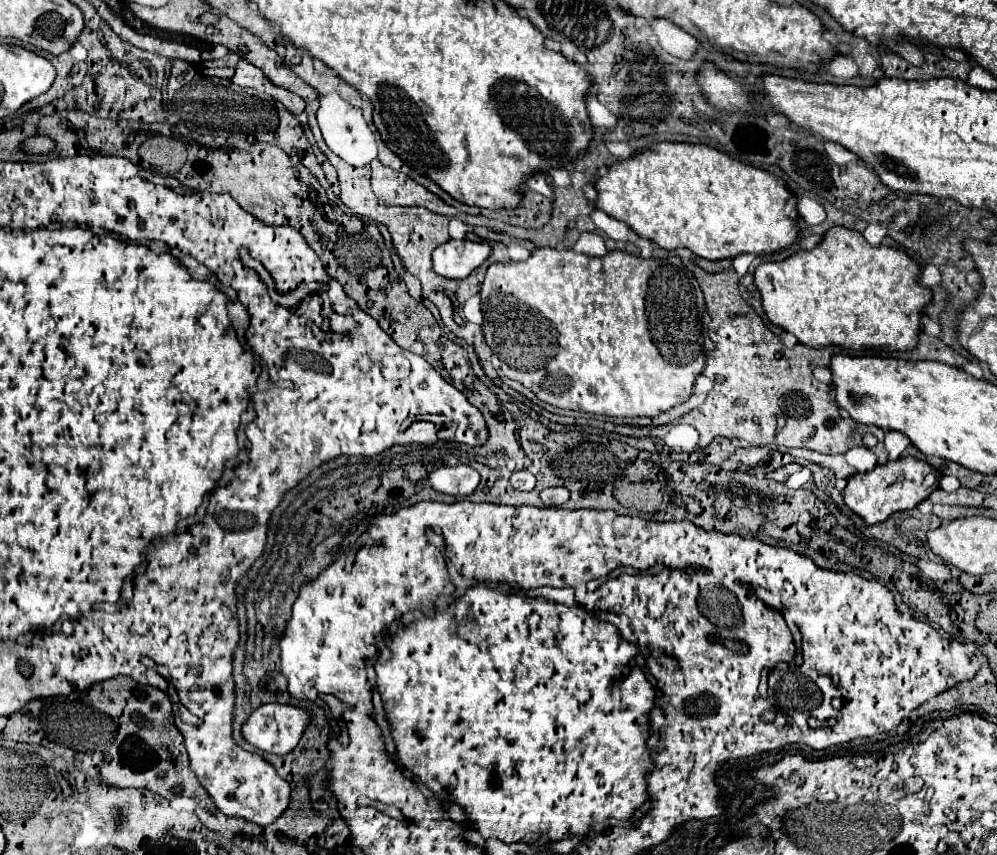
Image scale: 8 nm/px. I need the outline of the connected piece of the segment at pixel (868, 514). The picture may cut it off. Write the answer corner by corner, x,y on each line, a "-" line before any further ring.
897,458
887,464
875,466
871,472
853,474
847,480
843,498
845,498
845,504
865,520
865,524
877,524
887,520
891,514
901,510
911,510
919,502
929,498
929,494
937,488
937,482
933,486
923,486
923,480
927,474
935,474
935,478
939,478
937,470
927,462
921,462
915,458

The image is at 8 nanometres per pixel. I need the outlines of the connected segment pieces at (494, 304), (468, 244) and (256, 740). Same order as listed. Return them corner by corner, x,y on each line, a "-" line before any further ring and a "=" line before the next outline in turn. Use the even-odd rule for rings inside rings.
539,248
535,250
525,262
507,262
507,264
491,264
487,270
487,276
481,284
481,310
483,310
483,336
487,346
493,350
493,354
501,360
501,370
507,378
521,382
525,388
529,388
541,402
549,402
555,408
565,410
577,410
587,414
607,414
615,418
625,416
657,416
661,412
667,412
669,408
683,404
693,394
695,378
705,368
705,348
703,348
703,294
699,290
699,284
689,268
683,266
679,258
667,258
655,260
655,258
637,258
619,250
609,252
603,258
577,254
573,250
555,250
555,248
=
449,240
433,252
433,270
443,278
463,280
491,254
489,244
471,240
=
265,704
249,714
241,734
251,746
283,756
297,746
307,724
309,714
297,706

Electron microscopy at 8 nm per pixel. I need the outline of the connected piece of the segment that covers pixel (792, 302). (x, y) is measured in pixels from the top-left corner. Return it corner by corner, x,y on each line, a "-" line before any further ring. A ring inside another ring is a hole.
835,226
829,230
829,234
821,240
821,244
809,252
799,252
783,262
769,262
769,264
761,264
755,272
755,286
761,292
763,298
763,308
767,318
771,320
771,324
783,328
785,332
791,332
797,336
797,340
805,346
811,348
827,348
827,346
841,346
841,348
849,348
849,350
873,350
873,348
883,348
883,350
913,350
917,346
917,338
921,334
921,316
925,314
925,306
931,304
933,300
933,292
929,288
923,288
919,284
919,276
921,276
921,268
919,264
909,258
903,250
899,248
889,248
889,246
871,246
861,234
857,234
855,230
847,230
841,226

